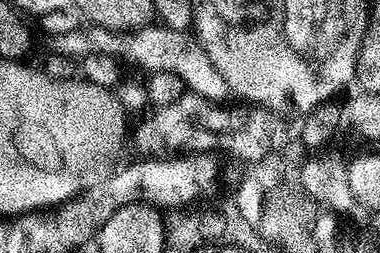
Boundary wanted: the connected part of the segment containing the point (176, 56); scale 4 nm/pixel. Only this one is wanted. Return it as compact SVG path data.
M158 22L130 30L116 30L102 24L80 26L71 30L69 34L50 37L49 44L55 56L82 58L89 54L109 54L124 65L136 64L137 67L144 68L144 73L147 74L152 72L177 74L186 91L196 92L201 98L212 102L226 101L223 99L228 99L229 96L225 78L221 78L217 66L209 62L209 54L205 54L198 39L192 38L186 32L169 30Z

